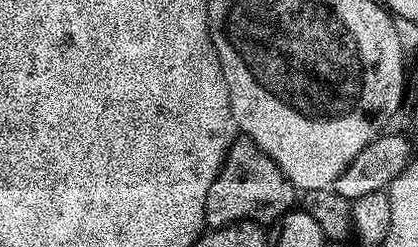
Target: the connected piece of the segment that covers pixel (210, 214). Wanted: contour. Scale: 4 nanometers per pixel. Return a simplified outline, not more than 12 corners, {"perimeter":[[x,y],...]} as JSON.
{"perimeter":[[236,135],[205,198],[206,227],[278,221],[295,185]]}

